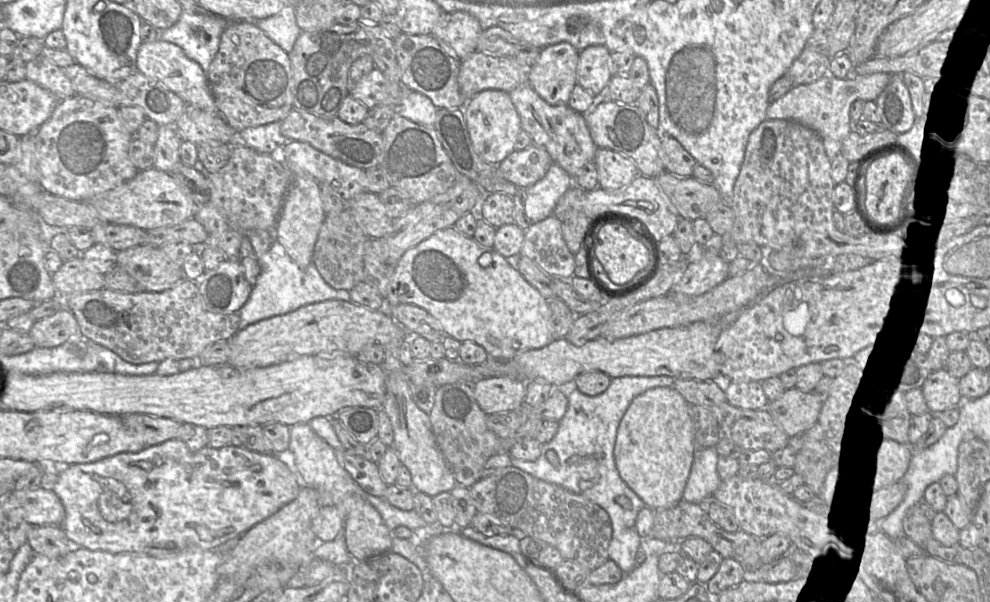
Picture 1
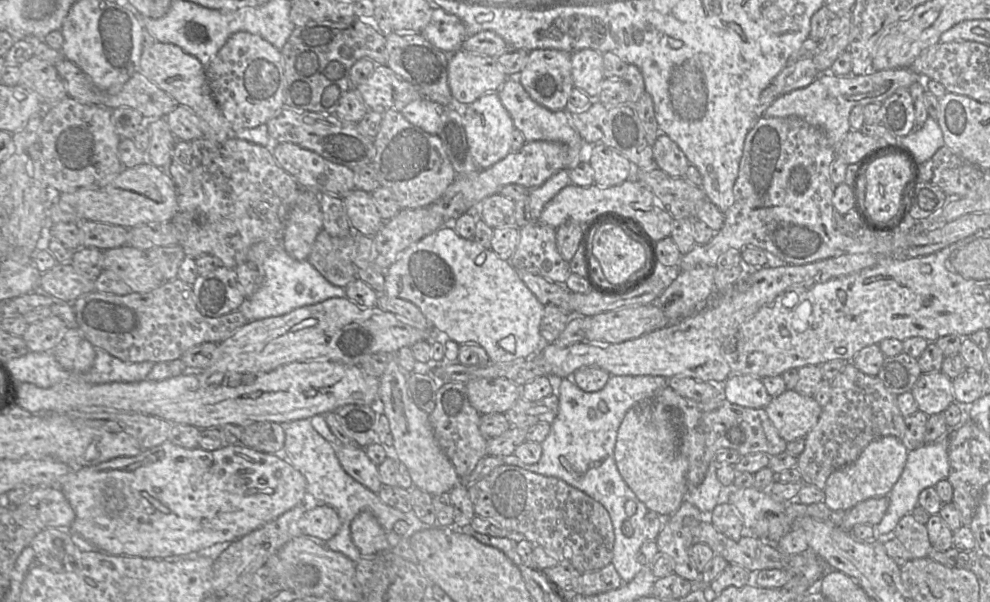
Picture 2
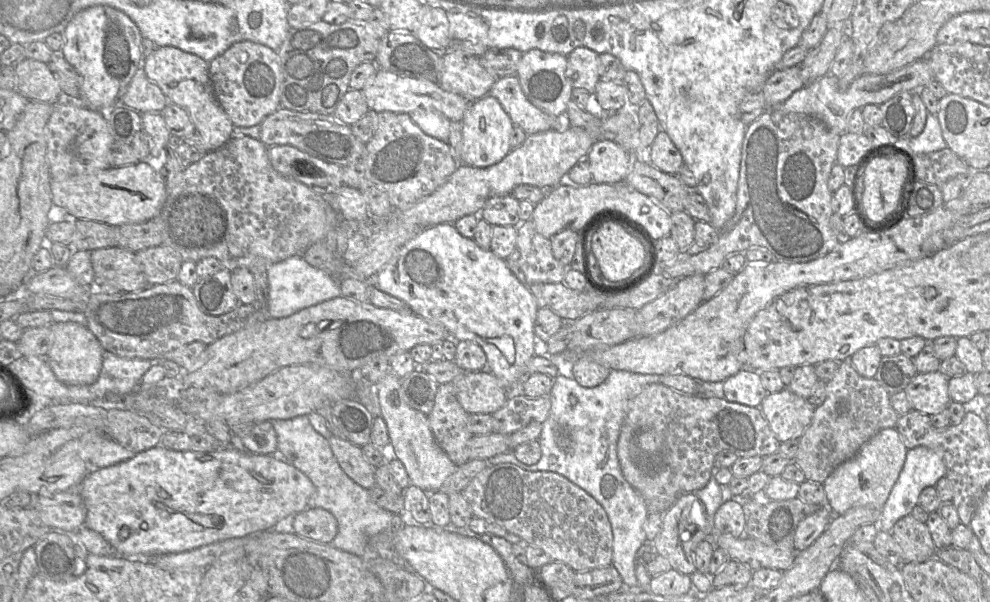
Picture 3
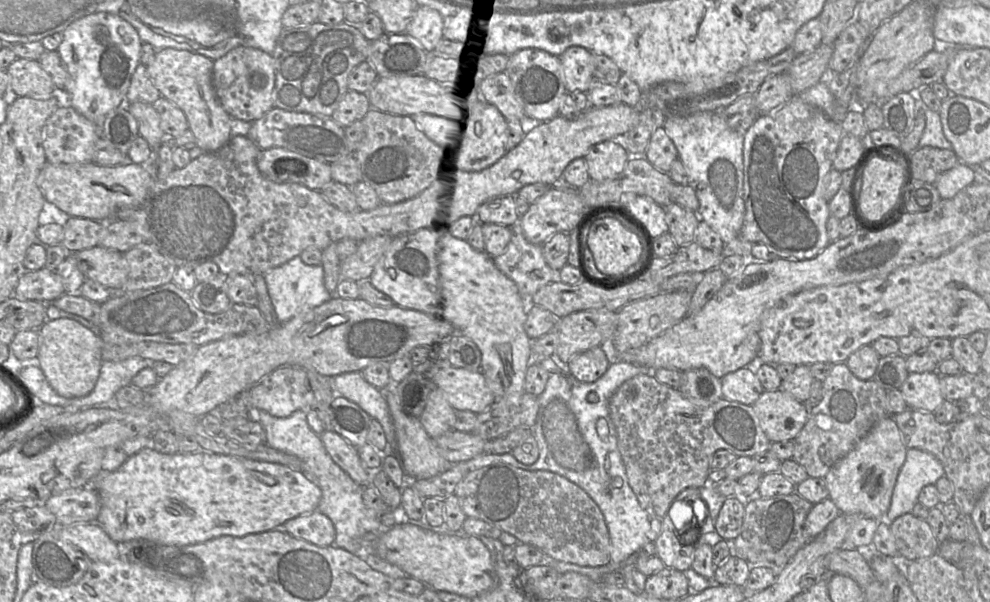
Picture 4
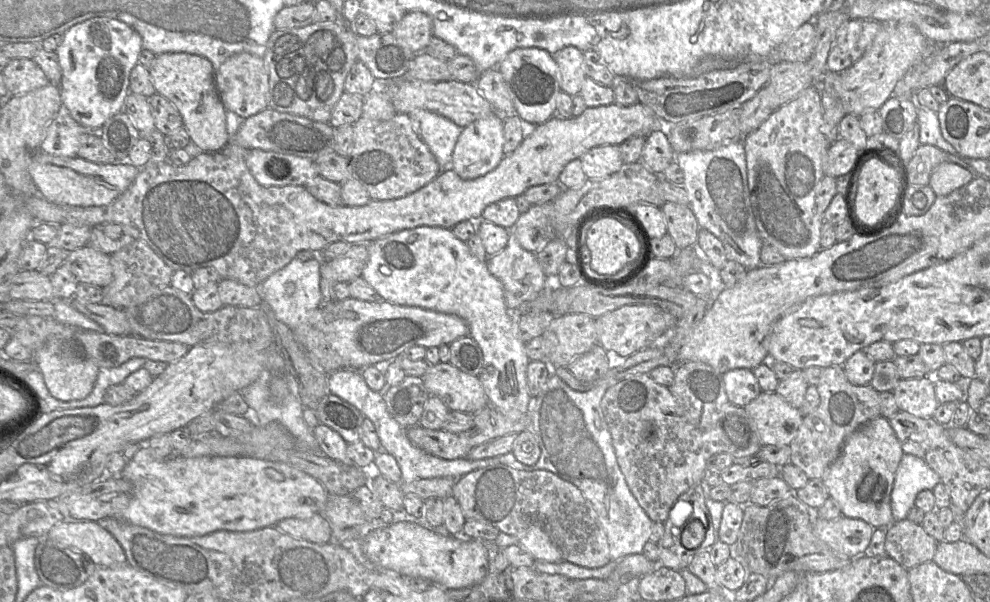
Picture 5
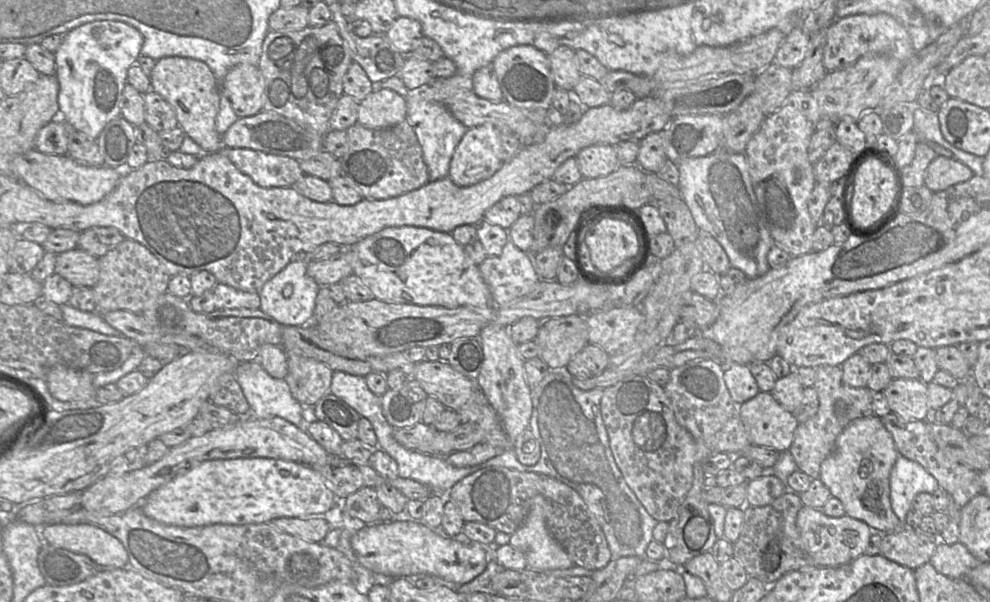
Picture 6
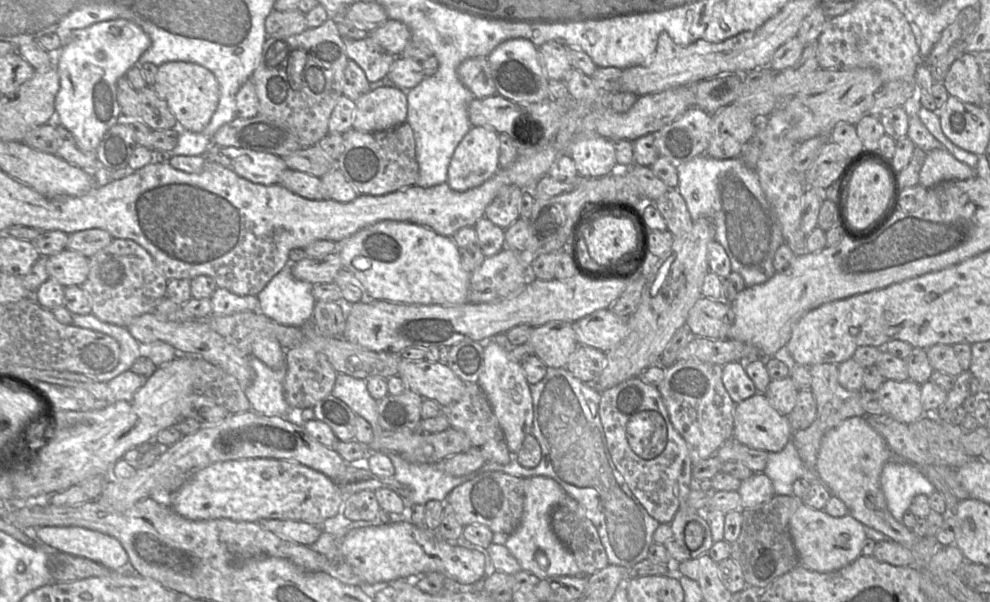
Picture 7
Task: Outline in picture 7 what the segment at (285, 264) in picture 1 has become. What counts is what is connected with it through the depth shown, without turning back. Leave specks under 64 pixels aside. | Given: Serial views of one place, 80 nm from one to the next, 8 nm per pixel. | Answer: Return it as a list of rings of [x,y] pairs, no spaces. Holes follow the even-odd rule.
[[[291,263],[285,265],[258,293],[258,310],[275,322],[285,326],[301,327],[312,323],[316,300],[312,294],[313,284],[296,279],[292,275]]]

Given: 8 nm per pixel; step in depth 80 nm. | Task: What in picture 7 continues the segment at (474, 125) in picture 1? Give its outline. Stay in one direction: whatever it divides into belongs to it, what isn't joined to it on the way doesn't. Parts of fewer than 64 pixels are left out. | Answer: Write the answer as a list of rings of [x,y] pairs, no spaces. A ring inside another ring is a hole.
[[[472,126],[453,153],[447,184],[457,192],[480,186],[499,170],[499,154],[499,133],[488,127]]]

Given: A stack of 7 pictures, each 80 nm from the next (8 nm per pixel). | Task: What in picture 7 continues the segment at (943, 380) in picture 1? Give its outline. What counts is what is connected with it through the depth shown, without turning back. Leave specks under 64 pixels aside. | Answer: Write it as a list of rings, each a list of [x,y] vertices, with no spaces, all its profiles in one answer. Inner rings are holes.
[[[885,380],[874,393],[883,408],[884,414],[891,416],[899,422],[910,424],[923,417],[924,414],[927,416],[931,414],[924,412],[921,402],[921,385],[912,380]]]

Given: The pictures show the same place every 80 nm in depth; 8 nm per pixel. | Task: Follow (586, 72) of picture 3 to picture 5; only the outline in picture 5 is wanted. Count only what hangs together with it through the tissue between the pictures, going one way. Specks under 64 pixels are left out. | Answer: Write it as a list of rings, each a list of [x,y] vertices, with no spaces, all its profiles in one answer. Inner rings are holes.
[[[568,46],[552,57],[559,68],[561,90],[571,96],[580,94],[586,78],[583,52],[574,46]]]

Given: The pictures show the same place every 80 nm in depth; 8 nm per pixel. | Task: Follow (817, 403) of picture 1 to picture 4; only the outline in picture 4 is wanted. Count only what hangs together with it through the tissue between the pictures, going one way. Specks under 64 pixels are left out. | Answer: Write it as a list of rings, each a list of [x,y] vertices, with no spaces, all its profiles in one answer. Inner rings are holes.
[[[764,390],[752,406],[771,443],[793,441],[808,420],[807,407],[782,390]]]

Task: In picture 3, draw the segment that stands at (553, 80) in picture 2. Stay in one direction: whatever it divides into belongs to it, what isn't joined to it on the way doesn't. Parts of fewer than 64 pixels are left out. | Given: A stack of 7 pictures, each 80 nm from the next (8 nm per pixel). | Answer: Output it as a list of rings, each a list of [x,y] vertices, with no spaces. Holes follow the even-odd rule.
[[[531,49],[523,53],[516,70],[521,88],[528,100],[552,116],[563,116],[571,98],[572,85],[566,75],[567,57],[558,53]]]

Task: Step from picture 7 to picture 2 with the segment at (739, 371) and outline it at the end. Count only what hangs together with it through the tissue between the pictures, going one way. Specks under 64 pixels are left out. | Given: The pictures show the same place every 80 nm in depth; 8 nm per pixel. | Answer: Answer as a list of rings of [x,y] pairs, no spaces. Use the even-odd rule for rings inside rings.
[[[732,374],[721,391],[730,403],[754,409],[765,408],[772,399],[762,380],[752,375]]]

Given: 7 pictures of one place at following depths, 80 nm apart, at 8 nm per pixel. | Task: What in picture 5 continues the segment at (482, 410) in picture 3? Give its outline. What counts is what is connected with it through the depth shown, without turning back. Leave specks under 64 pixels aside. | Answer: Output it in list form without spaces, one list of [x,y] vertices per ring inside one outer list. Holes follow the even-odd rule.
[[[450,363],[430,365],[421,378],[429,394],[440,398],[449,410],[475,414],[489,405],[479,378]]]

